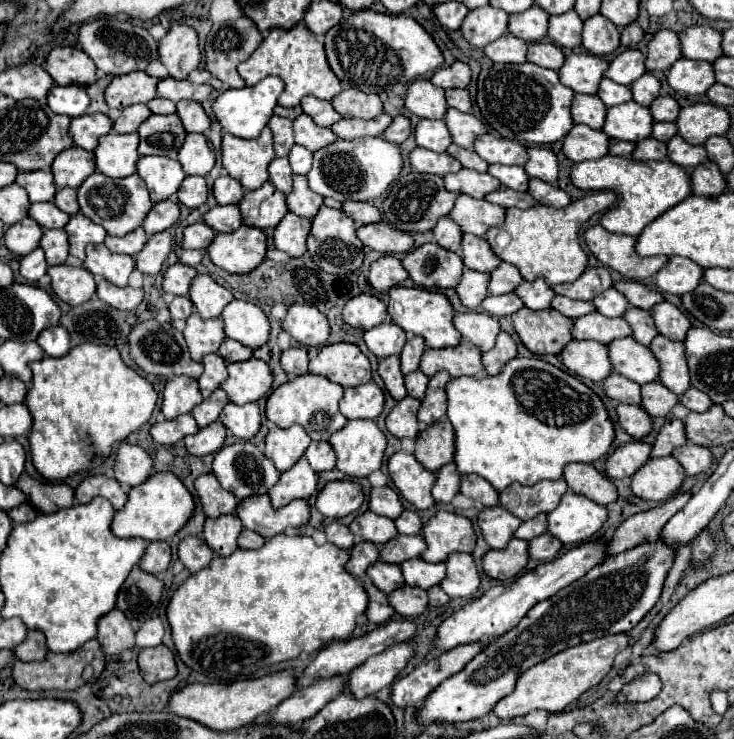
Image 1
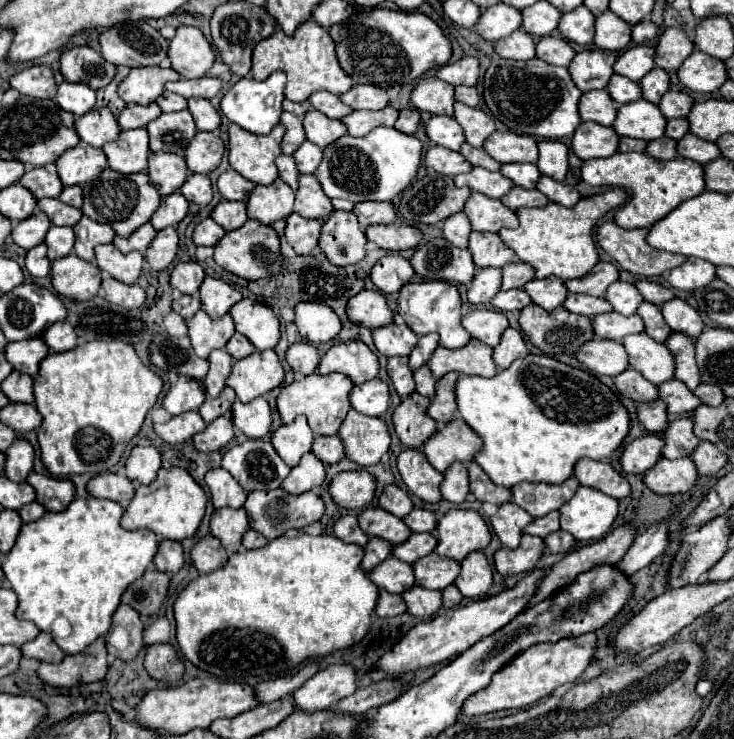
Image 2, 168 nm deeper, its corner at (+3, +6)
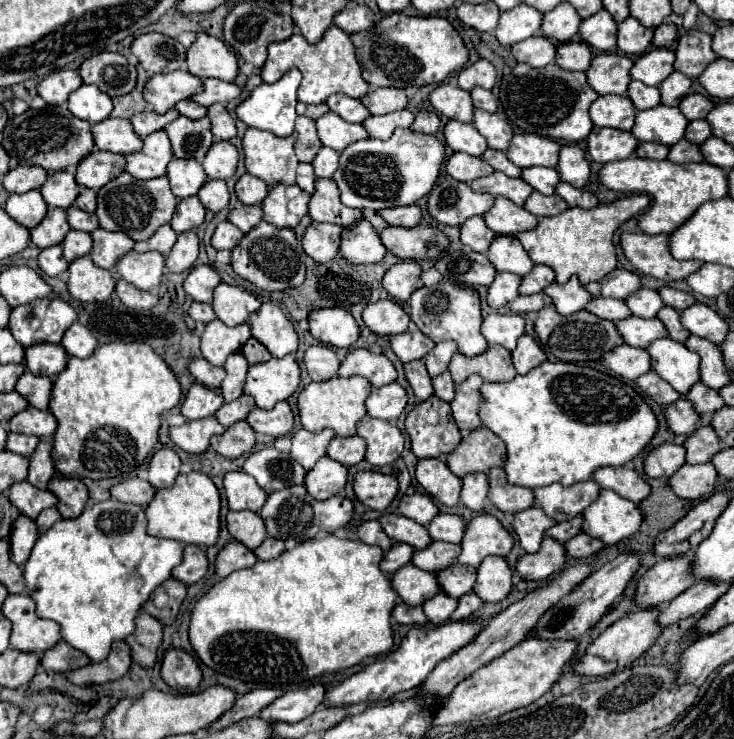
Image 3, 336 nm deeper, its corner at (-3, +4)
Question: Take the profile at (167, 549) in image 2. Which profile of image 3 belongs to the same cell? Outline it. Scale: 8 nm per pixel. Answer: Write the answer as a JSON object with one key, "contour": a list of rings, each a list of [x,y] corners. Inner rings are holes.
{"contour":[[[186,546],[184,548],[184,560],[176,568],[176,572],[172,572],[172,576],[184,584],[194,584],[200,578],[204,578],[206,572],[208,572],[206,550],[200,546]]]}

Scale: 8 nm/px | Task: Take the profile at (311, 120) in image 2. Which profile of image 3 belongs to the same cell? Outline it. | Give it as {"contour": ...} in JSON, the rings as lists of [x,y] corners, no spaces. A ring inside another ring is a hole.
{"contour":[[[328,112],[322,118],[318,118],[316,126],[318,126],[318,136],[322,144],[338,152],[342,152],[352,142],[368,138],[368,132],[362,128],[362,124],[346,122],[334,112]]]}

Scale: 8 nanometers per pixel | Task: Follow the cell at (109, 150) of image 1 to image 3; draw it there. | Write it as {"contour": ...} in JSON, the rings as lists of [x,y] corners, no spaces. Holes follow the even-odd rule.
{"contour":[[[152,132],[152,136],[144,138],[144,148],[140,152],[126,156],[126,170],[140,180],[158,178],[166,174],[166,166],[172,158],[174,154],[166,132]]]}

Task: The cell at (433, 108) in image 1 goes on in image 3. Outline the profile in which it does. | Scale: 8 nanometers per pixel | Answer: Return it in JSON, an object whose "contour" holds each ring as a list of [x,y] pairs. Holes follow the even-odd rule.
{"contour":[[[440,84],[432,94],[430,102],[434,110],[446,118],[472,122],[474,120],[474,104],[470,92],[454,86],[454,84]]]}

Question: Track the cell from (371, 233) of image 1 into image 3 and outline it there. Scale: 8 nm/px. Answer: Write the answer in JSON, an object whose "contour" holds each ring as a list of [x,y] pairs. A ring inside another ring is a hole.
{"contour":[[[388,226],[380,234],[386,250],[394,252],[402,260],[438,260],[450,246],[446,234],[436,226],[394,228]]]}

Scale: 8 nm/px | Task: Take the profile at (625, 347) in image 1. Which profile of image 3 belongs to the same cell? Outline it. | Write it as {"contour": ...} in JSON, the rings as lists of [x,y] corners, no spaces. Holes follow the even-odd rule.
{"contour":[[[664,338],[652,342],[646,352],[652,356],[652,370],[668,380],[680,394],[688,394],[690,388],[700,382],[700,356],[684,344]]]}

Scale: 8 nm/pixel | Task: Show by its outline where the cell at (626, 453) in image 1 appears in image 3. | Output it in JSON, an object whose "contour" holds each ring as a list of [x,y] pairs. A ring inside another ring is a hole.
{"contour":[[[662,444],[654,448],[644,460],[644,470],[650,478],[670,478],[686,464],[686,448],[676,444]]]}

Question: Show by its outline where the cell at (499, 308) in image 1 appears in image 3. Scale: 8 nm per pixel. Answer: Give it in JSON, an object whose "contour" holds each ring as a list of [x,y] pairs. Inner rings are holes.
{"contour":[[[544,292],[536,294],[536,296],[518,296],[516,300],[512,300],[512,304],[508,304],[508,308],[516,314],[524,314],[524,312],[534,312],[534,310],[542,310],[546,304],[550,304],[552,298],[546,296]]]}

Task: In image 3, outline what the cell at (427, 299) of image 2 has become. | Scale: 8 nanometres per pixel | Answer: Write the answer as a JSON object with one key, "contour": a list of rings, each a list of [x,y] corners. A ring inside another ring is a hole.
{"contour":[[[450,282],[420,288],[410,296],[410,318],[430,340],[454,340],[464,356],[478,356],[488,348],[488,342],[480,332],[482,308],[480,296],[474,288],[456,286]]]}

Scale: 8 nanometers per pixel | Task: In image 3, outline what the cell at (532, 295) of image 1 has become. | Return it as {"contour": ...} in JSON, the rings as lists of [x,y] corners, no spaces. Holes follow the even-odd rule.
{"contour":[[[572,276],[566,284],[550,284],[544,290],[552,300],[560,314],[574,314],[586,308],[586,304],[592,300],[592,294]]]}

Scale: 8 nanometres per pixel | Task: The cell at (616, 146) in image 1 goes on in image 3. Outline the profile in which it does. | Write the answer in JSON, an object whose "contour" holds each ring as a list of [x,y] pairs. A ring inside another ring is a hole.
{"contour":[[[640,142],[636,154],[640,158],[652,158],[652,160],[664,160],[668,156],[668,146],[656,144],[656,142]]]}

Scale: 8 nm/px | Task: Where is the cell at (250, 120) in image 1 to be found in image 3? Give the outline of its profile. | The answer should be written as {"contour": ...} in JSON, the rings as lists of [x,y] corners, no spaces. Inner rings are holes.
{"contour":[[[292,68],[290,72],[286,72],[278,82],[274,84],[260,84],[248,100],[244,100],[238,108],[236,108],[236,114],[242,122],[246,122],[248,126],[252,128],[258,128],[258,130],[268,130],[276,136],[290,136],[294,132],[294,120],[296,120],[296,104],[298,104],[298,98],[296,98],[296,90],[300,86],[300,80],[302,80],[302,74],[300,70]]]}

